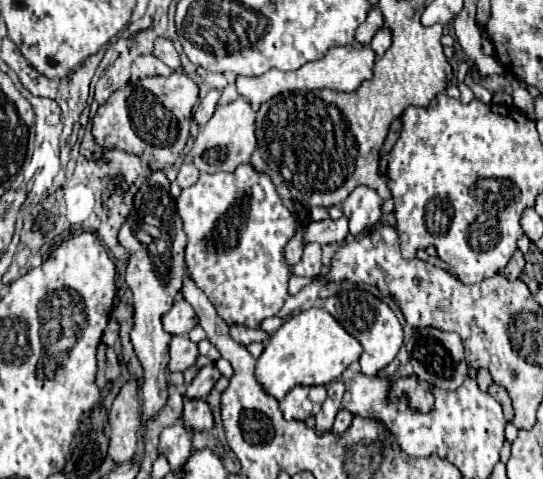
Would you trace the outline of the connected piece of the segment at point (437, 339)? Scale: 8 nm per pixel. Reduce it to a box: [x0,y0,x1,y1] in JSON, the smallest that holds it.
[406,327,468,391]

